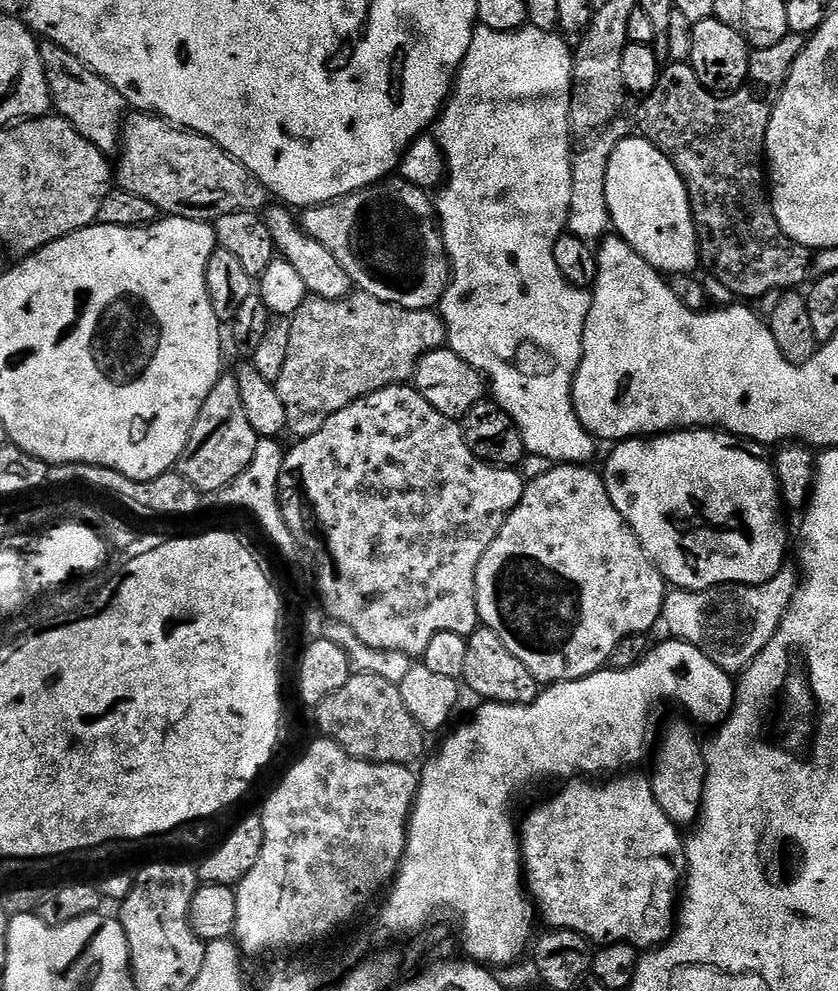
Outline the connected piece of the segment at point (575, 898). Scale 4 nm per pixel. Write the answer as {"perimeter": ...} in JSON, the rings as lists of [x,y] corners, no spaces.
{"perimeter":[[[616,774],[608,780],[605,784],[596,784],[600,782],[593,782],[588,778],[576,778],[571,782],[565,783],[561,792],[556,792],[549,798],[545,804],[540,804],[532,813],[529,814],[518,828],[518,835],[520,838],[520,855],[524,865],[524,874],[526,877],[526,888],[530,893],[531,899],[534,901],[535,907],[538,909],[542,920],[548,923],[547,927],[552,930],[563,930],[566,932],[577,932],[580,936],[585,936],[593,945],[603,946],[605,944],[632,944],[637,950],[651,950],[660,947],[665,940],[669,939],[674,932],[674,921],[678,916],[678,893],[681,891],[682,885],[686,880],[686,869],[688,867],[688,858],[686,855],[686,844],[682,839],[681,829],[677,828],[674,822],[670,822],[670,818],[666,818],[666,814],[662,814],[662,806],[658,806],[658,798],[654,798],[654,790],[652,789],[652,781],[647,775],[644,776],[628,776],[632,774]]]}

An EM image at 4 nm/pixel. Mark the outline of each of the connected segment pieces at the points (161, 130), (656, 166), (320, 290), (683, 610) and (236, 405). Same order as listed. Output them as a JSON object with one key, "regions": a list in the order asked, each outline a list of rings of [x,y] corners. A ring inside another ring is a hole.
{"regions":[[[[133,111],[131,115],[125,119],[124,130],[120,133],[120,146],[118,149],[118,157],[120,156],[120,165],[117,163],[114,168],[114,176],[118,181],[119,187],[124,188],[130,194],[138,194],[138,198],[146,198],[146,202],[154,202],[154,206],[162,214],[168,216],[181,216],[187,220],[202,220],[205,222],[215,222],[218,218],[222,218],[226,214],[234,214],[235,212],[254,212],[259,213],[261,209],[269,203],[270,193],[267,188],[262,186],[262,182],[254,174],[250,174],[250,170],[246,170],[246,166],[242,166],[242,162],[238,162],[230,154],[226,154],[226,150],[222,150],[210,138],[206,138],[197,132],[189,132],[186,128],[178,128],[174,124],[168,123],[166,120],[160,119],[159,116],[151,115],[147,112]]],[[[639,134],[628,135],[622,142],[618,142],[614,154],[610,154],[610,166],[606,170],[606,206],[608,207],[608,213],[612,215],[612,228],[615,229],[619,236],[622,237],[651,268],[655,268],[656,271],[661,274],[692,274],[697,271],[695,268],[698,268],[700,264],[700,243],[696,241],[696,223],[692,217],[692,207],[688,201],[688,188],[682,182],[678,170],[674,170],[670,158],[666,158],[666,154],[662,154],[662,150],[655,148],[653,144]]],[[[265,207],[262,212],[266,230],[270,230],[270,238],[274,242],[279,259],[290,262],[290,266],[294,266],[294,270],[302,277],[302,282],[306,282],[308,293],[327,300],[341,300],[349,296],[354,290],[354,285],[350,274],[346,274],[346,270],[342,270],[338,258],[334,258],[334,254],[330,254],[330,250],[326,250],[326,246],[322,246],[322,242],[318,242],[314,238],[310,238],[310,234],[306,234],[303,223],[291,207],[272,207]]],[[[785,566],[780,569],[777,576],[770,578],[765,584],[721,584],[719,588],[707,588],[701,592],[673,589],[665,595],[662,620],[671,637],[701,649],[724,672],[738,674],[756,659],[756,656],[769,644],[770,638],[774,638],[799,587],[800,576],[797,569]]],[[[221,374],[206,402],[202,402],[198,422],[194,422],[194,430],[190,430],[190,438],[186,442],[186,450],[182,450],[180,455],[178,470],[187,480],[194,482],[200,493],[219,494],[250,466],[257,441],[254,426],[250,426],[246,410],[242,407],[235,375]]]]}

